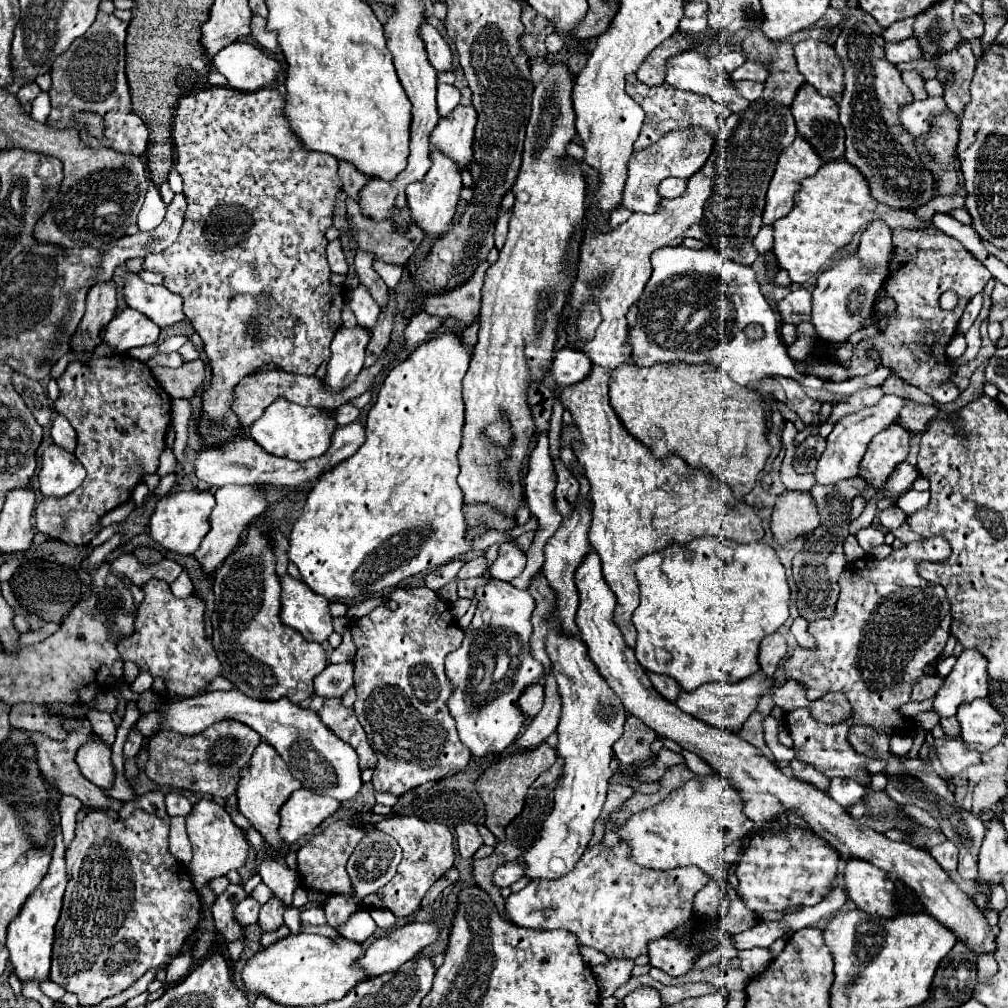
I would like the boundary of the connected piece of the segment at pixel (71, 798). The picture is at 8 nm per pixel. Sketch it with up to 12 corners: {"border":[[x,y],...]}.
{"border":[[61,795],[59,813],[65,845],[75,837],[75,817],[81,801]]}

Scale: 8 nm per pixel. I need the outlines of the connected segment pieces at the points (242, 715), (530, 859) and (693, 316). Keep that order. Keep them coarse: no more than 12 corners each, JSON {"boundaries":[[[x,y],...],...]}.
{"boundaries":[[[215,691],[141,715],[149,737],[235,719],[261,735],[317,795],[353,799],[355,749],[289,699]],[[555,607],[545,651],[565,759],[551,813],[521,855],[565,877],[593,837],[627,711]],[[665,247],[631,363],[801,379],[753,269]]]}

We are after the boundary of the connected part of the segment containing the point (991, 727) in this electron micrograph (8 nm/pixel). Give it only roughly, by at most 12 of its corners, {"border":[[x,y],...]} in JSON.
{"border":[[987,699],[957,711],[969,751],[993,749],[1005,733],[1003,717]]}

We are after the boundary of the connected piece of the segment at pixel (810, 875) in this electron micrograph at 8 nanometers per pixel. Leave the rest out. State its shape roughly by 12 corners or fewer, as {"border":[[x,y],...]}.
{"border":[[765,829],[735,869],[757,915],[817,905],[839,855],[813,831]]}

